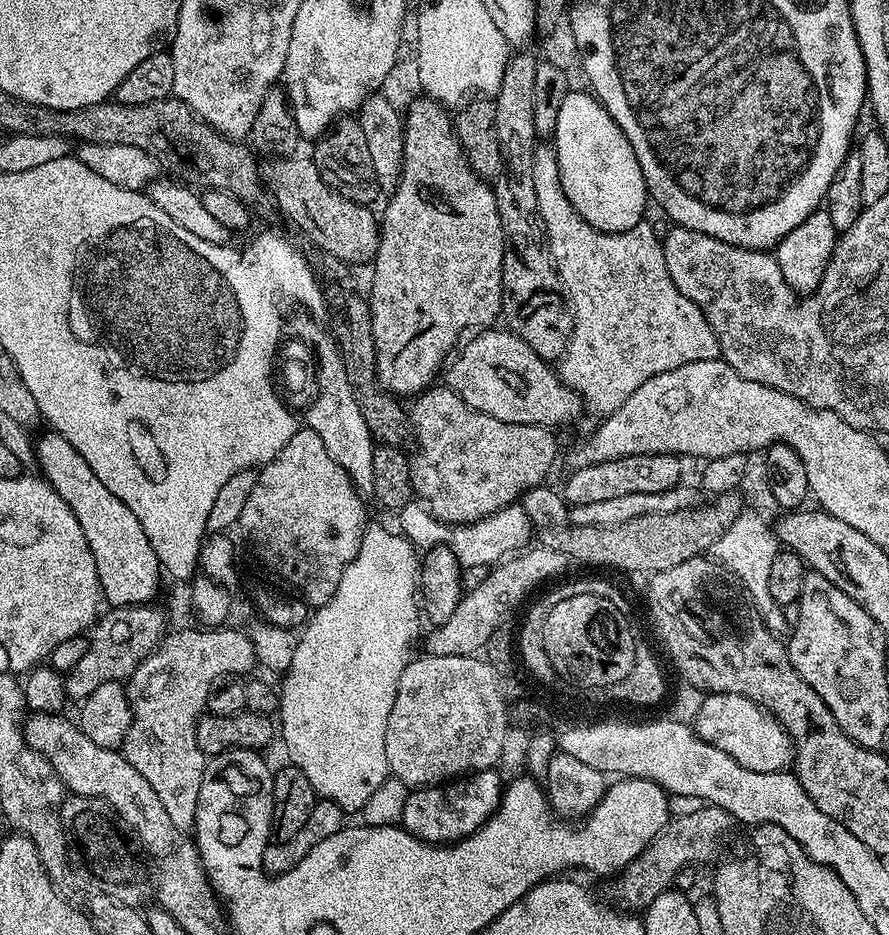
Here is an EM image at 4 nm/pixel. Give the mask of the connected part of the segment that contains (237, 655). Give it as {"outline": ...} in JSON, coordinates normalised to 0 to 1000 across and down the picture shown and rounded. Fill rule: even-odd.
{"outline":[[[262,670],[245,672],[207,672],[204,676],[190,675],[180,690],[151,717],[151,721],[142,728],[144,750],[148,756],[146,781],[137,797],[139,809],[169,836],[173,849],[182,858],[191,879],[200,883],[200,888],[215,891],[220,884],[220,867],[223,866],[223,845],[227,845],[227,832],[232,820],[232,810],[223,798],[220,773],[231,765],[234,755],[236,734],[251,723],[273,724],[283,713],[289,713],[287,693],[278,675],[269,676]]]}

